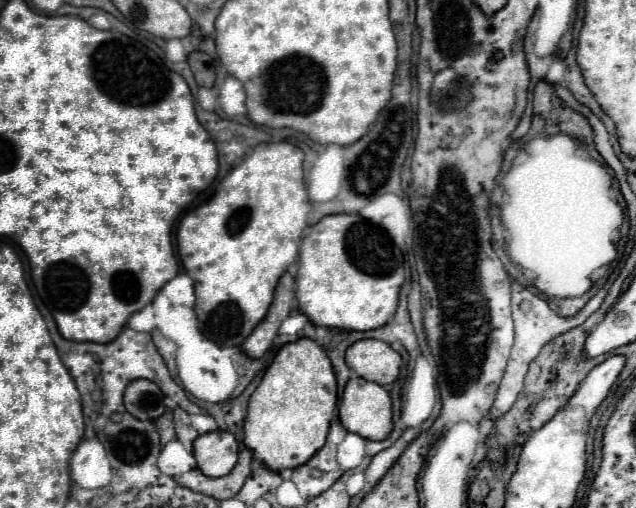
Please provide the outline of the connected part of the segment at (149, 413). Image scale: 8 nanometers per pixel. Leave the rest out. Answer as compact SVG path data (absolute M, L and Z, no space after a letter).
M133 380L125 390L125 408L139 420L155 420L163 416L163 392L151 380Z

